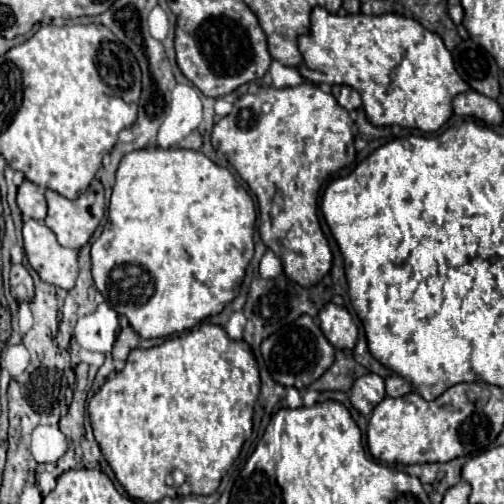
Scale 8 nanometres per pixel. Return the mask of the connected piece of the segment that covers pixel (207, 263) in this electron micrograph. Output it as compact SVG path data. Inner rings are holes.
M143 148L121 158L109 220L91 246L93 280L107 304L123 314L141 338L165 338L219 314L231 302L253 258L255 204L235 176L205 154L185 148Z

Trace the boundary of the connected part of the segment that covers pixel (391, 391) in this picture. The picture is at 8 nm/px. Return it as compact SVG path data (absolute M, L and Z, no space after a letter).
M389 376L385 380L385 388L387 388L387 396L391 396L391 398L405 396L411 392L411 384L407 380L403 380L401 376Z

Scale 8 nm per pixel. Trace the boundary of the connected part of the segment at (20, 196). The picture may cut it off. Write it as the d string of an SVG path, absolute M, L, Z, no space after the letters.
M25 180L19 186L17 192L17 204L19 210L23 212L23 216L27 218L35 218L35 220L43 220L47 216L47 202L45 202L45 190L29 180Z

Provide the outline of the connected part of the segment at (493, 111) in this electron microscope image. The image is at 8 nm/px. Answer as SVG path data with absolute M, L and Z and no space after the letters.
M475 90L457 94L453 100L453 112L459 116L471 116L485 124L501 124L503 122L503 110L497 104L497 100L483 96L481 92L475 92Z

